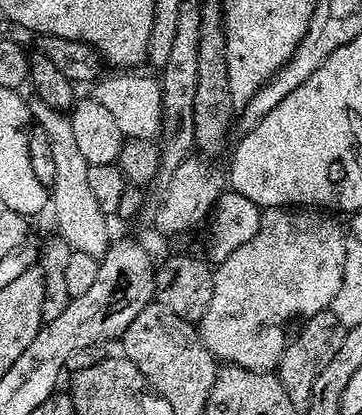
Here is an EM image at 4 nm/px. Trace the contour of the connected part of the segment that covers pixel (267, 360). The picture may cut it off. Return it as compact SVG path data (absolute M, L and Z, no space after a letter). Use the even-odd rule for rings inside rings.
M314 208L263 209L260 228L256 232L256 236L252 236L252 240L248 240L248 244L243 244L242 247L236 248L236 252L232 252L232 256L228 256L228 260L217 263L216 269L214 270L214 283L212 284L212 304L208 304L208 312L204 312L204 316L200 323L200 333L202 342L208 348L208 352L213 354L219 363L239 366L240 368L248 368L249 370L264 370L267 372L277 371L278 361L288 341L286 325L288 325L293 318L302 320L321 310L331 309L333 297L336 296L336 292L339 291L341 281L344 278L346 238L344 237L343 227L341 230L332 219L325 218L325 216L330 217Z

